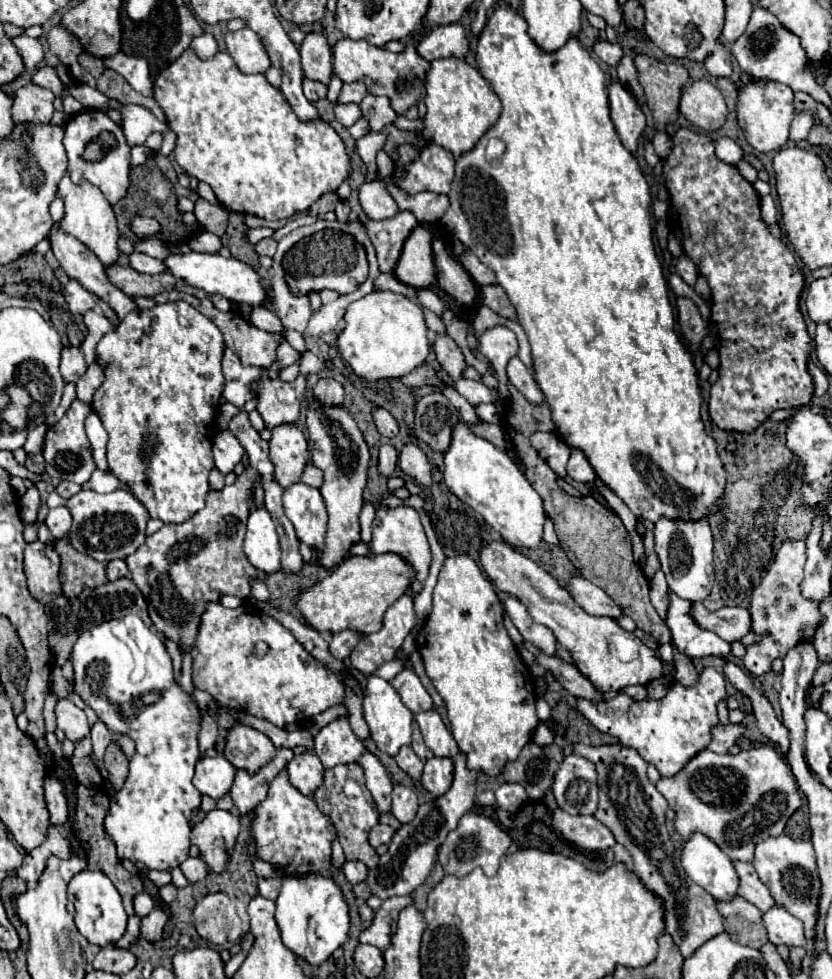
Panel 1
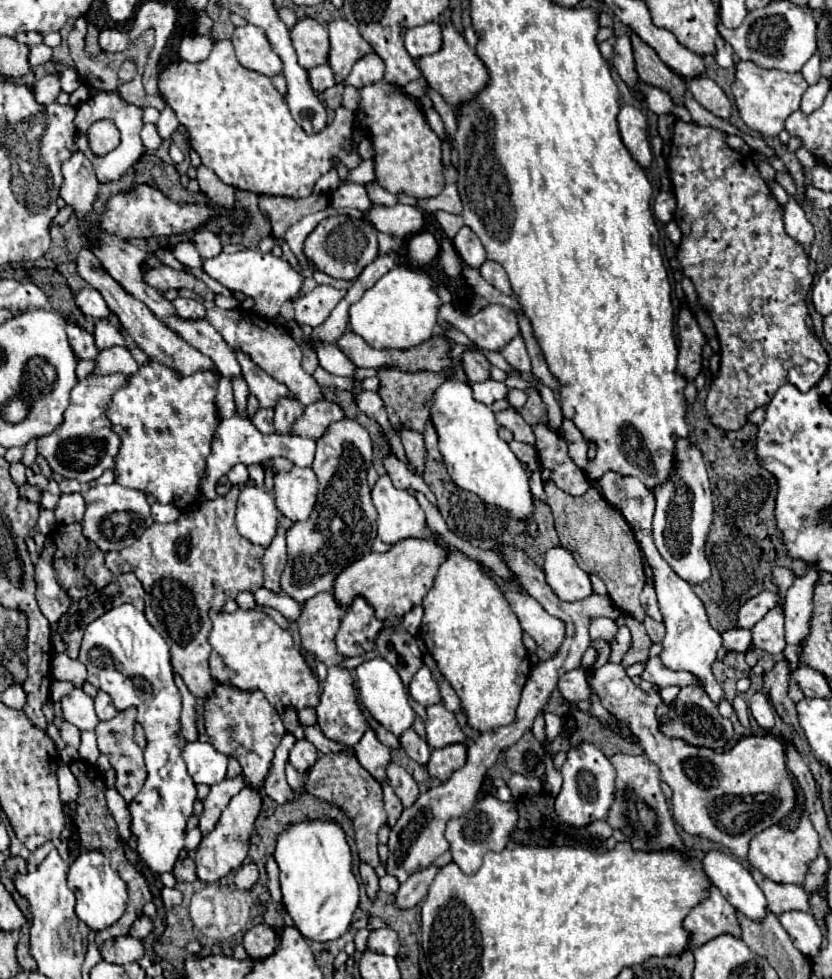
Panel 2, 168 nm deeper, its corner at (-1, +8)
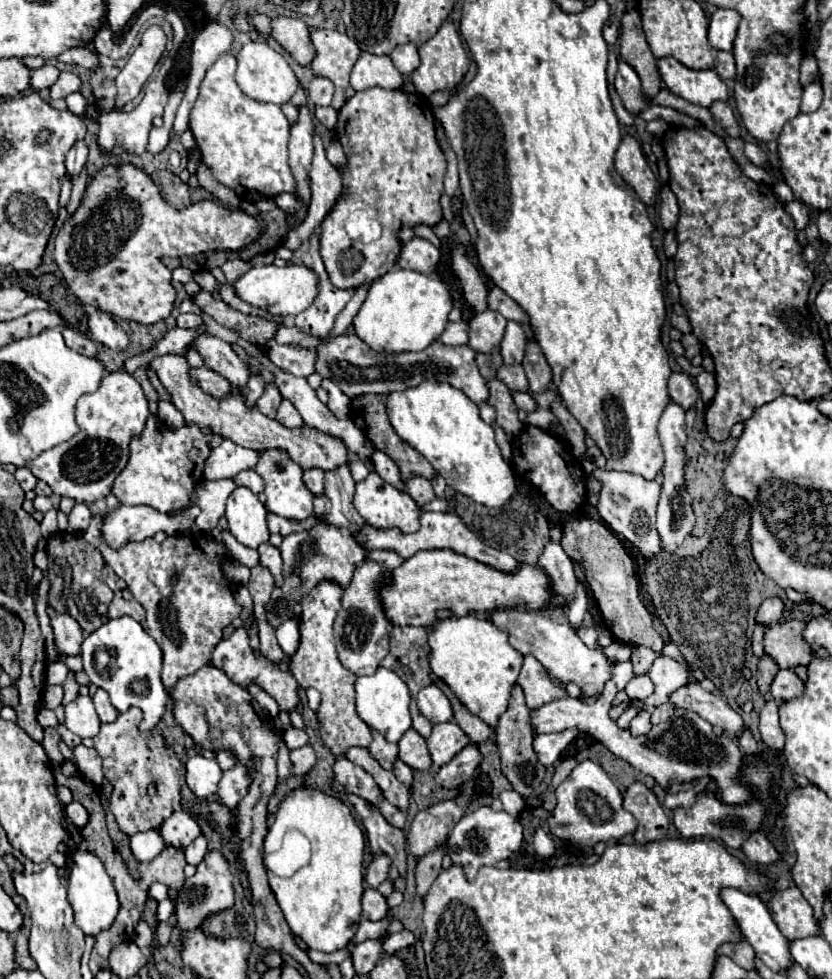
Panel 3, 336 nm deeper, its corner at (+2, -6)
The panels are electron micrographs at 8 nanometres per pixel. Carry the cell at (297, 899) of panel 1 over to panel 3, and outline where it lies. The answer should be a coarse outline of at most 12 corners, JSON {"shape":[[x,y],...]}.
{"shape":[[297,787],[263,855],[291,931],[345,949],[361,919],[365,835],[339,797]]}

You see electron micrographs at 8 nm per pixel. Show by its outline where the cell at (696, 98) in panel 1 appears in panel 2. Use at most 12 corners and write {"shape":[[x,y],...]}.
{"shape":[[694,77],[688,91],[704,109],[730,117],[726,93],[710,77]]}

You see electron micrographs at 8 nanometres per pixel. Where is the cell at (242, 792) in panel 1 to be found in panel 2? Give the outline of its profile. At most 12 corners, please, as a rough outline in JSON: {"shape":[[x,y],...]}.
{"shape":[[260,789],[234,795],[196,849],[198,879],[214,883],[242,865]]}

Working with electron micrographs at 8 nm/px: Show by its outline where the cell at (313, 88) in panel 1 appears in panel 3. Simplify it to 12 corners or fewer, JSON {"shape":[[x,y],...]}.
{"shape":[[315,77],[309,99],[315,105],[331,105],[333,83]]}

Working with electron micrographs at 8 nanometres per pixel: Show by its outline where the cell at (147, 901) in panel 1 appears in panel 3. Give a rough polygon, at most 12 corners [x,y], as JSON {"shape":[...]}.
{"shape":[[145,921],[135,929],[135,943],[151,947],[153,931]]}

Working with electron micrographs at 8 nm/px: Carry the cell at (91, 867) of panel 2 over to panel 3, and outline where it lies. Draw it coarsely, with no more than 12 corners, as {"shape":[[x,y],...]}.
{"shape":[[73,855],[69,903],[85,935],[109,929],[119,911],[103,863]]}

